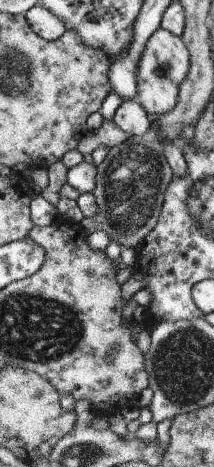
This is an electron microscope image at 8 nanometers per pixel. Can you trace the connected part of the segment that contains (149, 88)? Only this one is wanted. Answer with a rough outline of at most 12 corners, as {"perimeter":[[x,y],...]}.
{"perimeter":[[159,27],[136,70],[135,101],[154,121],[176,105],[190,56]]}

